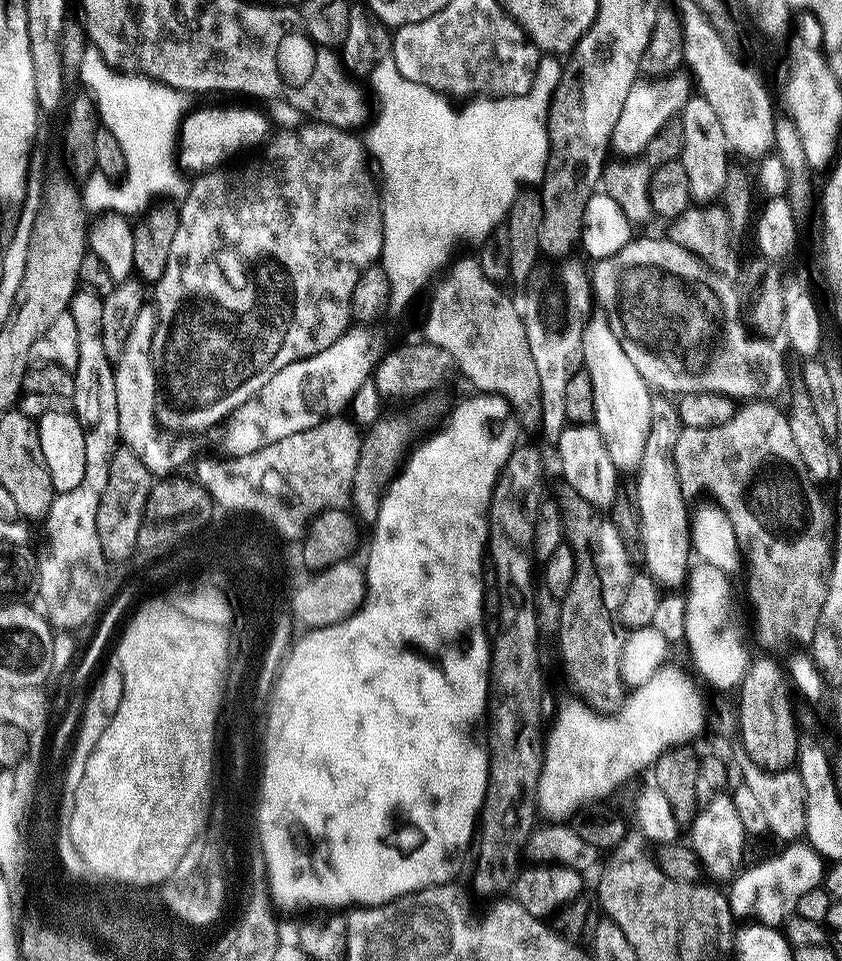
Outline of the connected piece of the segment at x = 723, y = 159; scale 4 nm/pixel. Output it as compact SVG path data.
M703 98L685 100L679 120L684 131L684 145L679 162L686 170L686 178L690 178L690 194L697 205L711 205L721 199L727 172L730 169L728 162L730 149L726 134L722 130L722 122L718 122L714 106L710 106L710 102L706 102Z

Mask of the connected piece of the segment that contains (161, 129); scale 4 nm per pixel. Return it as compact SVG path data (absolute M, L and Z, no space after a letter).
M96 46L88 48L80 70L84 74L93 74L93 88L90 90L97 108L97 115L103 127L110 130L120 142L127 158L127 168L120 181L107 177L100 170L95 170L82 186L81 196L84 200L84 207L92 214L113 211L122 212L127 216L135 216L134 214L138 212L140 214L148 210L153 200L160 195L160 189L163 186L166 186L168 192L172 192L174 196L182 196L185 199L191 188L189 181L170 182L178 173L178 142L172 136L179 136L179 133L174 130L174 122L168 122L168 85L172 83L172 80L156 79L156 81L146 76L124 76L116 72L108 74L106 72L110 64L103 51Z

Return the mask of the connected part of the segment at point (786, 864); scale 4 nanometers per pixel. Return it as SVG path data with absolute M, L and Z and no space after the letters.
M792 842L785 852L756 864L753 868L745 867L731 881L726 895L733 917L764 924L768 928L780 928L789 916L793 915L798 906L798 898L806 894L806 890L821 885L826 871L825 857L812 849L807 842Z

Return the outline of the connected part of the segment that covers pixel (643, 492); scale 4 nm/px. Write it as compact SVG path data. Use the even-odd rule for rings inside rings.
M660 398L652 406L652 433L648 439L648 455L639 469L640 481L636 484L634 507L639 515L646 556L643 567L655 584L664 590L680 590L685 587L690 571L688 555L693 555L690 506L684 501L685 485L676 469L674 449L680 436L680 414L671 399Z

